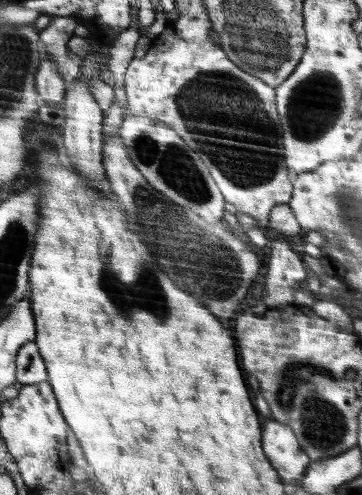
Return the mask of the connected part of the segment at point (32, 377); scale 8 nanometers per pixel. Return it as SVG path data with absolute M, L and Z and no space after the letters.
M34 340L26 342L18 350L16 362L16 379L23 385L34 385L48 381L47 368L40 355L39 345Z

